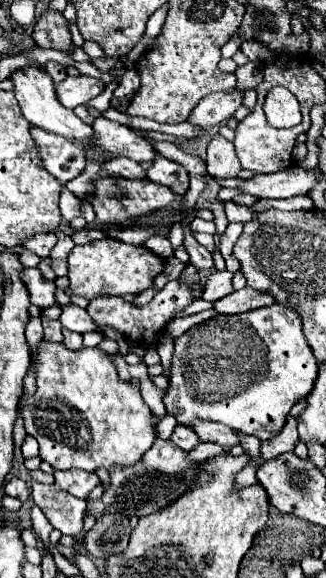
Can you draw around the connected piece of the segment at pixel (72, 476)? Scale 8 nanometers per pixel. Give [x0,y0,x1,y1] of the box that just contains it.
[55,471,101,499]

